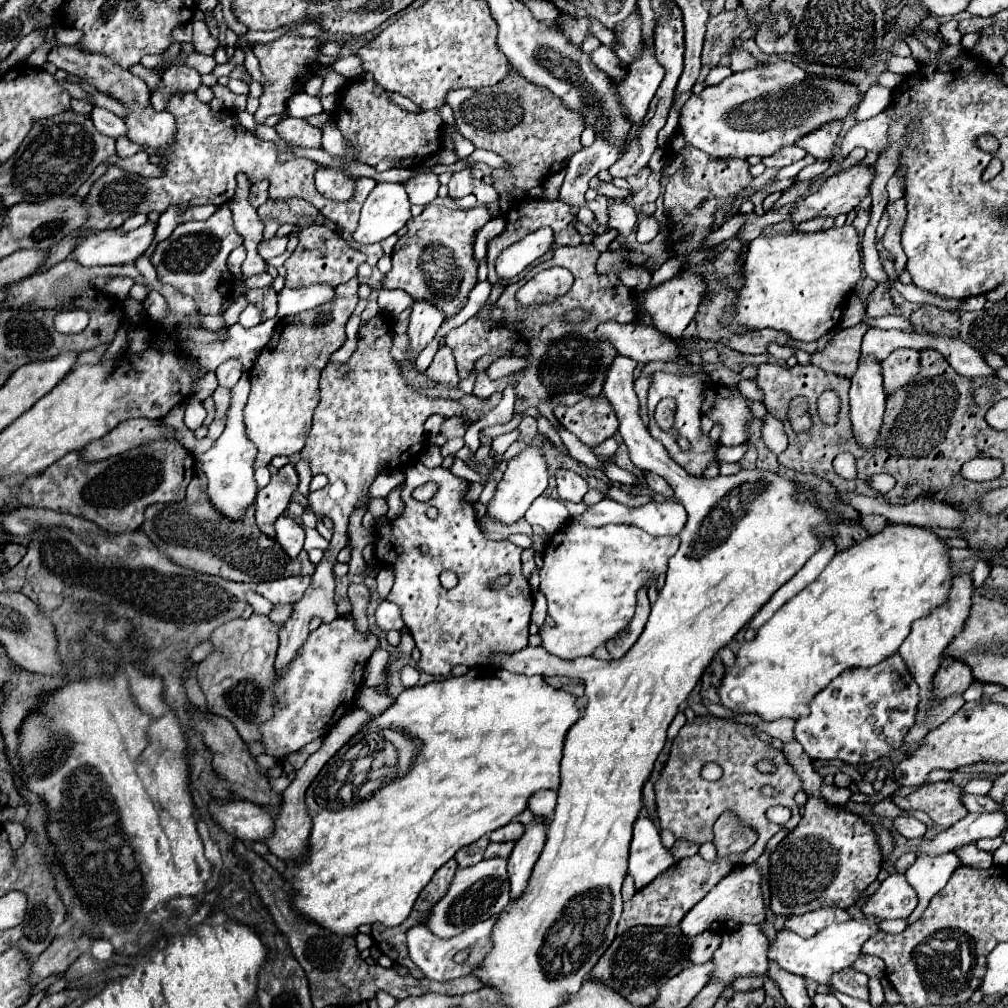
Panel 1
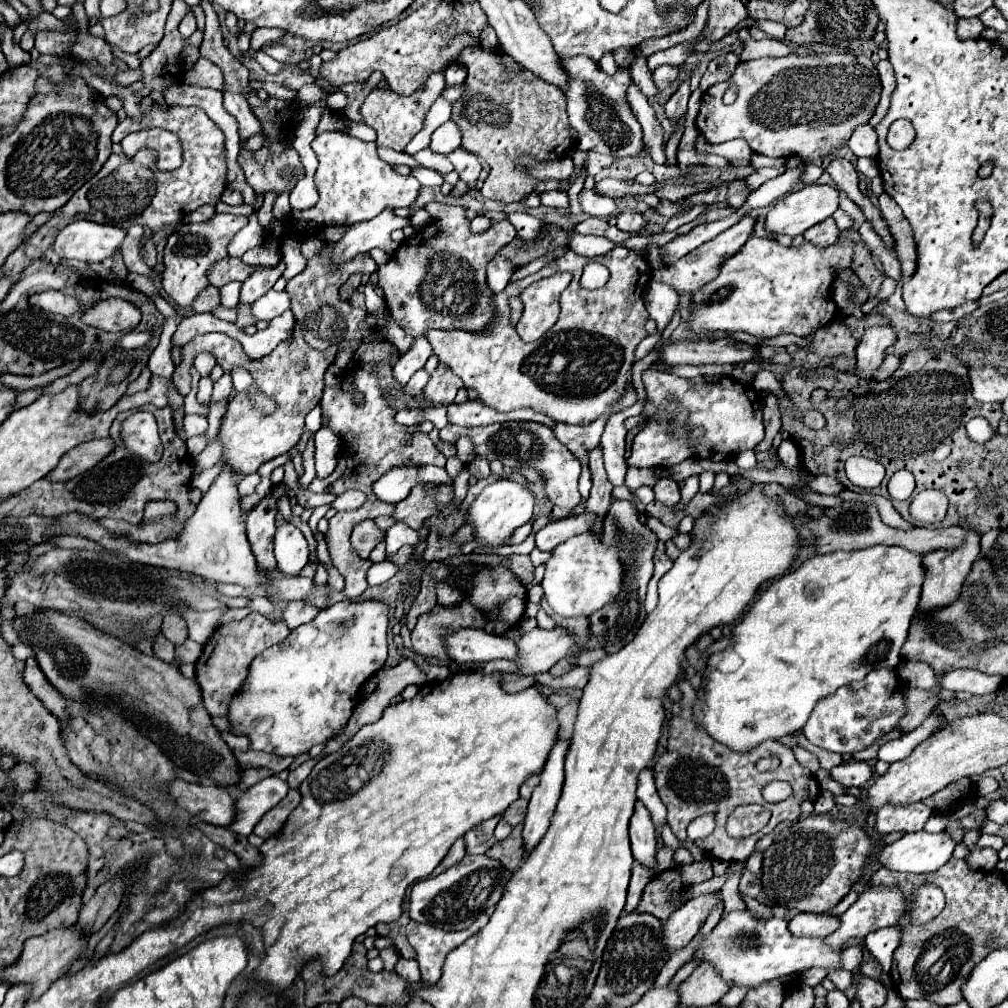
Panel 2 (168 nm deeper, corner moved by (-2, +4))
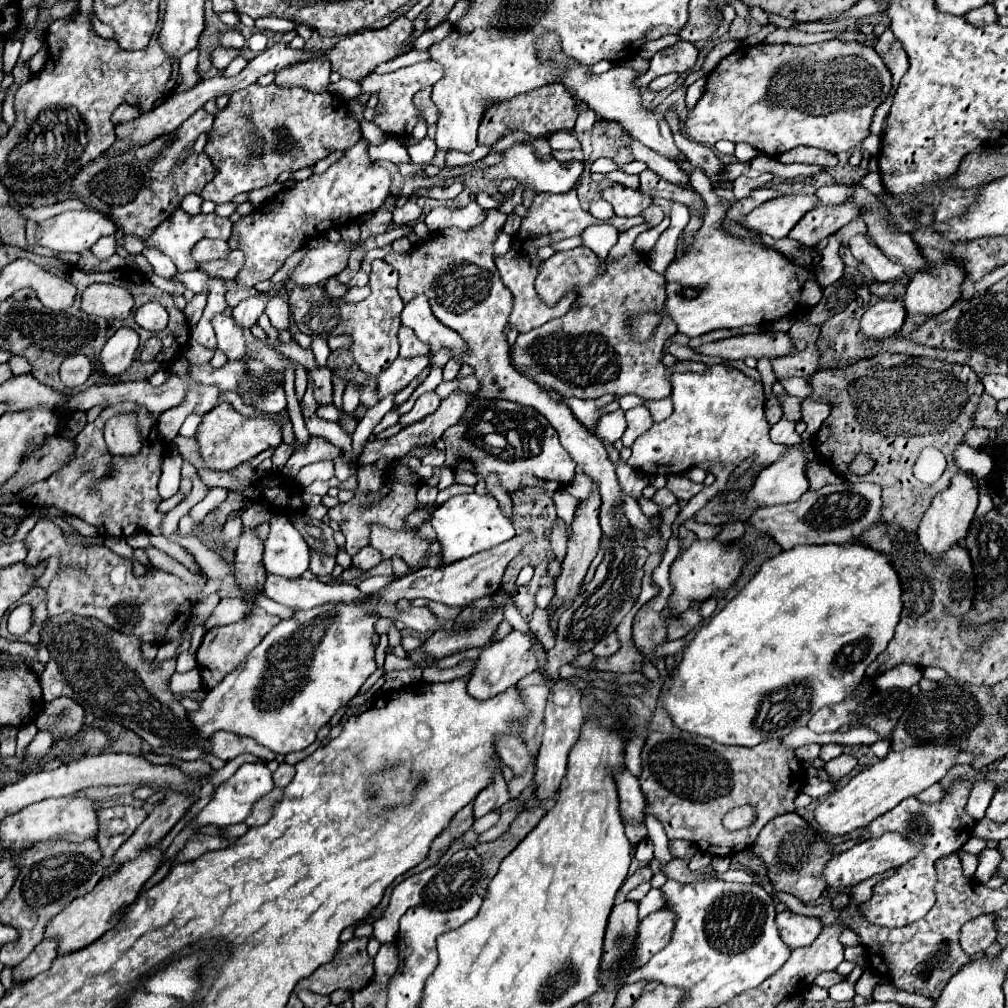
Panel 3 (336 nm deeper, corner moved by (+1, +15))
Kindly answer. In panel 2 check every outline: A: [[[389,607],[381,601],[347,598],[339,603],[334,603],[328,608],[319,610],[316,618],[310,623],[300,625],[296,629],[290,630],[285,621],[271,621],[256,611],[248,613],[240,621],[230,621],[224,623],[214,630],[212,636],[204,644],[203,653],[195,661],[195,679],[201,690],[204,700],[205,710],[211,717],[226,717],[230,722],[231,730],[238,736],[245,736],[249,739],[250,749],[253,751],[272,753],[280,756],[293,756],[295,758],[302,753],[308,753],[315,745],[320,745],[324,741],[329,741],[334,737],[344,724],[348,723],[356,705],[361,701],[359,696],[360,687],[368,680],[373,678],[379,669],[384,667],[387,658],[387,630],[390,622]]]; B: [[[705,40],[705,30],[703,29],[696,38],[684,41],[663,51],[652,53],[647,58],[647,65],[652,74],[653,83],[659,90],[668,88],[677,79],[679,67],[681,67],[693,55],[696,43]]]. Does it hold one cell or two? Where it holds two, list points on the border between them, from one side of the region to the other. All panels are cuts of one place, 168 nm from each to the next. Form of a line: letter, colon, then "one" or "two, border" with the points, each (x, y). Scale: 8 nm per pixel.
A: two, border (290, 630), (282, 640), (266, 648), (251, 662), (243, 684), (228, 704), (228, 717)
B: two, border (678, 68), (663, 63), (651, 72)

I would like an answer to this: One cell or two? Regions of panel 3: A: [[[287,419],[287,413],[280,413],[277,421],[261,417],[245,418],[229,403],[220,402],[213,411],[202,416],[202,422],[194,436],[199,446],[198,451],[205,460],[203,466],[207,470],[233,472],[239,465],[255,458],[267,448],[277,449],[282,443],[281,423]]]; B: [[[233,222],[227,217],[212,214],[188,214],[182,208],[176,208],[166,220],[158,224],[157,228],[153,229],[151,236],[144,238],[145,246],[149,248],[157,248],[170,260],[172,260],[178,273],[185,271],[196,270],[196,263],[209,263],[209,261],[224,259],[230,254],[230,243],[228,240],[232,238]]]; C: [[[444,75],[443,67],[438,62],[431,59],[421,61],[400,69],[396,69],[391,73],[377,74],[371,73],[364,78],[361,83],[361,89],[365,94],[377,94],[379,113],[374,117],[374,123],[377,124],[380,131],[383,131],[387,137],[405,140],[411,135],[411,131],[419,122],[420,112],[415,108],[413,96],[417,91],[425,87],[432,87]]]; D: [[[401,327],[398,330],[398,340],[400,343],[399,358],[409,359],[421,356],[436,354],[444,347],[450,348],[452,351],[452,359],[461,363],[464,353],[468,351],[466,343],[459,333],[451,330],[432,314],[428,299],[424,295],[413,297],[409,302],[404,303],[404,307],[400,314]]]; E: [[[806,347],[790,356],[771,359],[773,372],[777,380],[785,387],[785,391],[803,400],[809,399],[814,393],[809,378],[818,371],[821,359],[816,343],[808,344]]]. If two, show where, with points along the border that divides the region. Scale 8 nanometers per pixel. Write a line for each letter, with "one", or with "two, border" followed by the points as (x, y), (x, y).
A: one
B: two, border (227, 241), (219, 238), (201, 238), (191, 249), (191, 256), (196, 262)
C: one
D: two, border (402, 326), (407, 326), (424, 341), (432, 353)
E: two, border (808, 378), (790, 376), (780, 381)

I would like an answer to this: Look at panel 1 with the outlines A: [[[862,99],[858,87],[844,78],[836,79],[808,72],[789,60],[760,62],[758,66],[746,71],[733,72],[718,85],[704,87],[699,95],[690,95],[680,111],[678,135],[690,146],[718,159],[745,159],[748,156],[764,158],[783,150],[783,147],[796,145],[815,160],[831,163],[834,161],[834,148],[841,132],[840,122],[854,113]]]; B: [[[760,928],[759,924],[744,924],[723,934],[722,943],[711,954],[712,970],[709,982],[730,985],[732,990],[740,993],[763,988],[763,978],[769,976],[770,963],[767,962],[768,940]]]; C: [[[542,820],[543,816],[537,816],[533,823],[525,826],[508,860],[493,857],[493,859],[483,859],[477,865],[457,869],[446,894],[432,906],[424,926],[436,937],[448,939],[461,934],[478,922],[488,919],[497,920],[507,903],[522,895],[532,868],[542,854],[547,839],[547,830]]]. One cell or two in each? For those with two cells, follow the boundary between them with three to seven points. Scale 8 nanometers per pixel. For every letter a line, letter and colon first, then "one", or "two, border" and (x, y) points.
A: two, border (839, 123), (829, 122), (817, 130), (802, 136), (796, 144)
B: two, border (762, 978), (741, 976), (729, 984)
C: two, border (507, 860), (506, 872), (510, 883), (511, 899)

